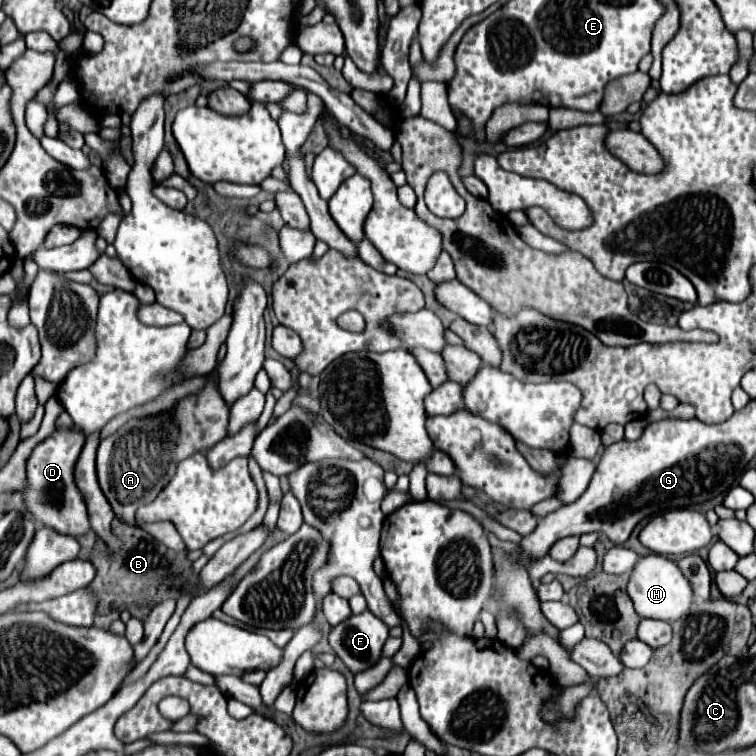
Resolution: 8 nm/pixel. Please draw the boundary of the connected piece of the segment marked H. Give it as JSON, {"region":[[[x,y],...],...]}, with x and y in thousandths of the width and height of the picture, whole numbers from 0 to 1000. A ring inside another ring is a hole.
{"region":[[[853,734],[843,742],[837,750],[837,758],[829,771],[829,784],[840,800],[840,808],[845,816],[858,816],[858,819],[874,819],[874,821],[893,821],[896,816],[903,816],[914,798],[917,798],[917,782],[911,769],[906,769],[903,758],[898,750],[885,742],[877,734]]]}

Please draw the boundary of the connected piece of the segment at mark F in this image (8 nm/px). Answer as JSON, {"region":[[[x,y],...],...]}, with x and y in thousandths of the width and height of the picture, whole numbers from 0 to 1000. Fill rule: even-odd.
{"region":[[[483,806],[475,813],[464,813],[462,821],[438,829],[435,853],[467,890],[475,890],[504,872],[501,866],[512,843],[515,829]]]}

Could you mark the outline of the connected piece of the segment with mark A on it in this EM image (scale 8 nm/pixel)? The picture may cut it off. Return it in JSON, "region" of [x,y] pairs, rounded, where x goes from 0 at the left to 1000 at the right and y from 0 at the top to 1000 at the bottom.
{"region":[[[279,493],[263,520],[242,525],[226,544],[171,554],[149,575],[134,581],[128,594],[128,634],[152,681],[176,689],[181,671],[202,663],[224,639],[234,620],[234,610],[242,610],[242,604],[253,604],[255,599],[271,599],[300,575],[300,562],[303,538],[290,517],[284,517]]]}

